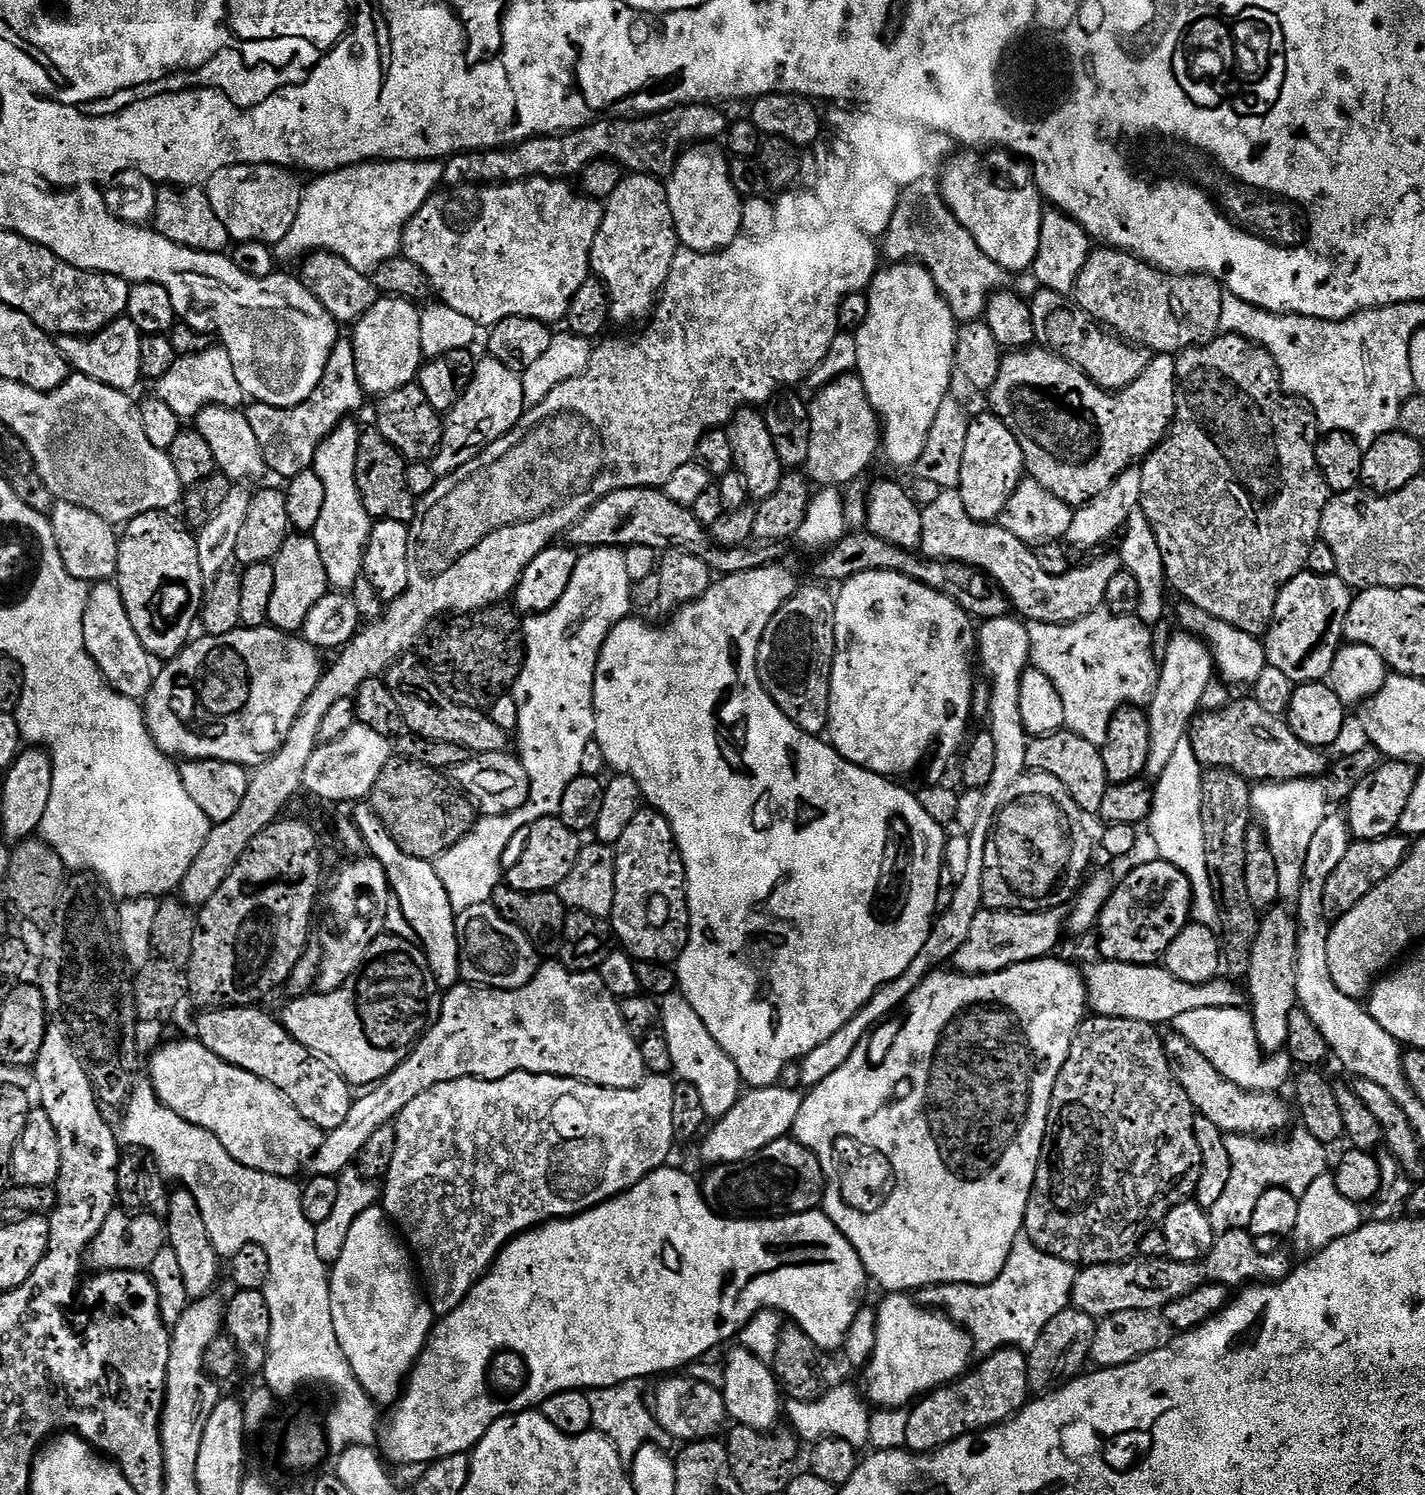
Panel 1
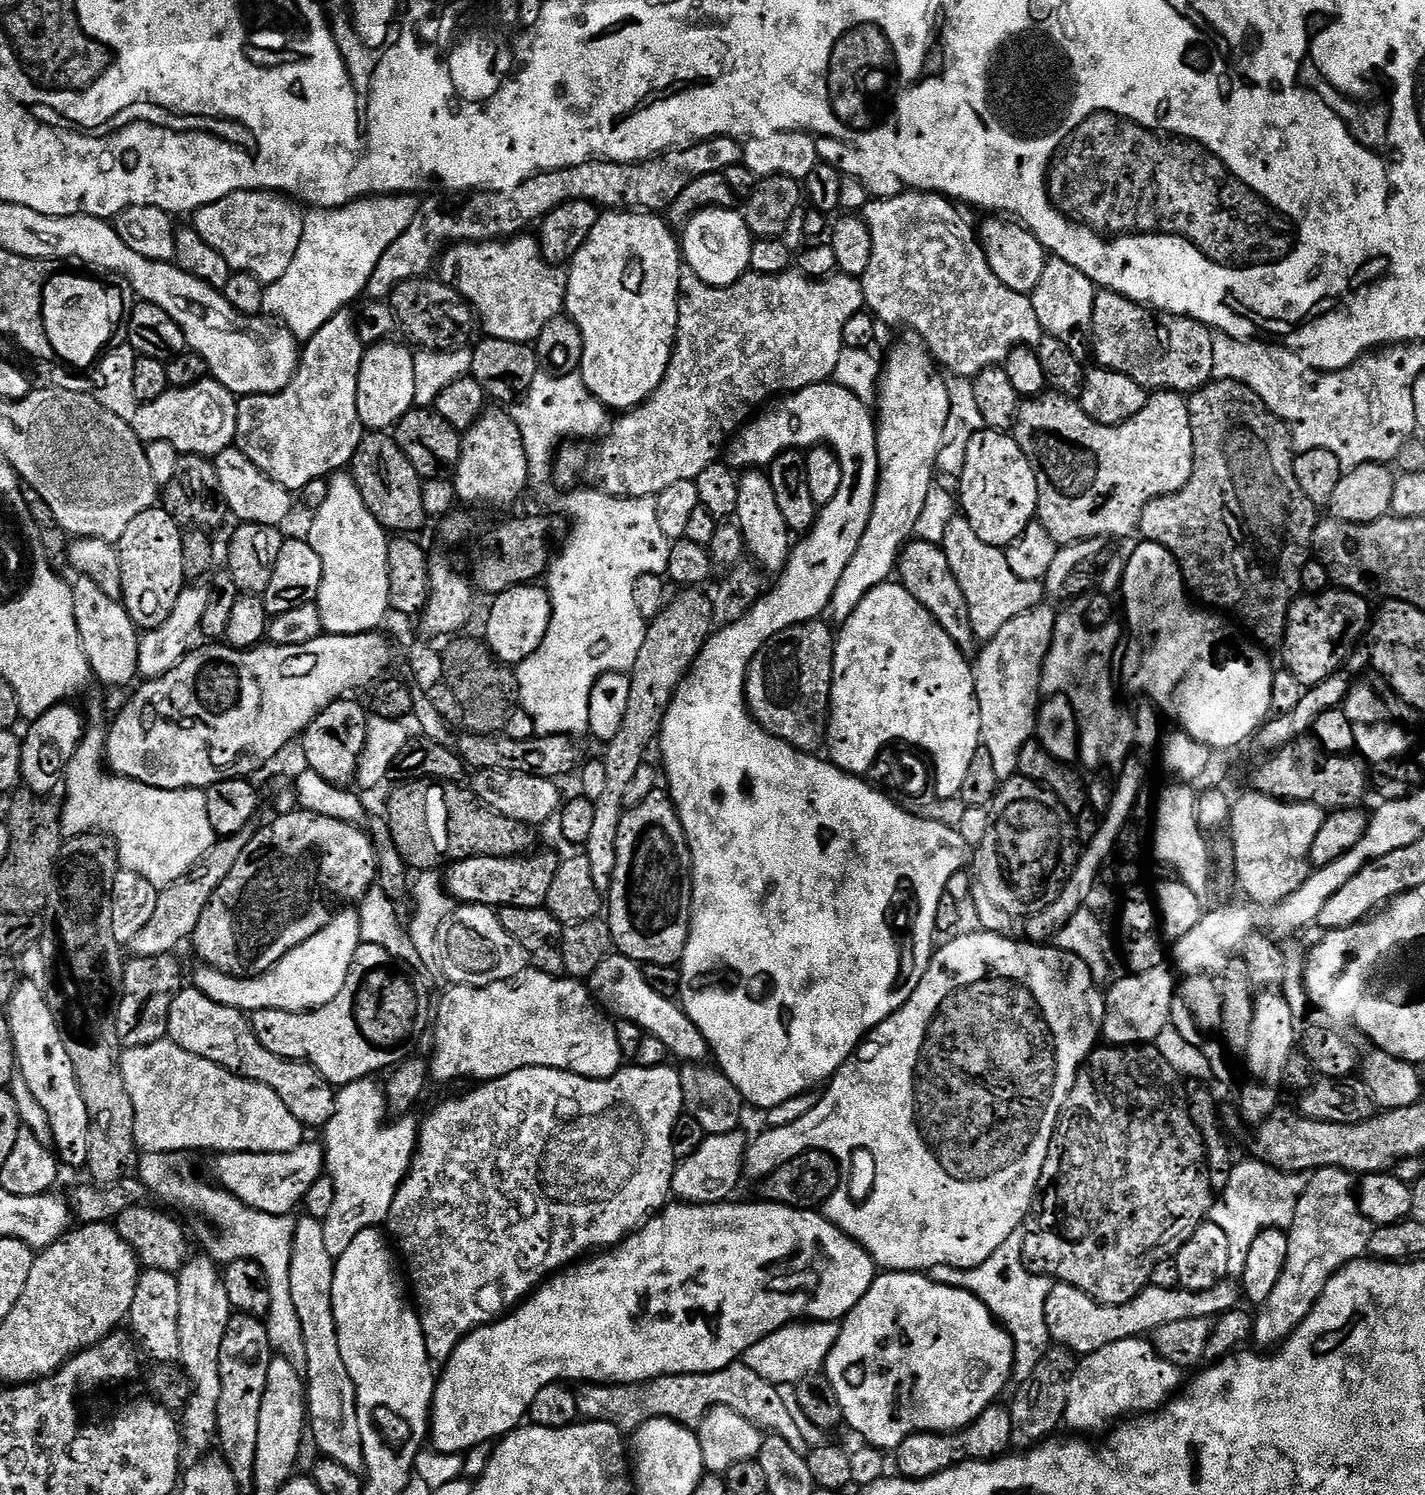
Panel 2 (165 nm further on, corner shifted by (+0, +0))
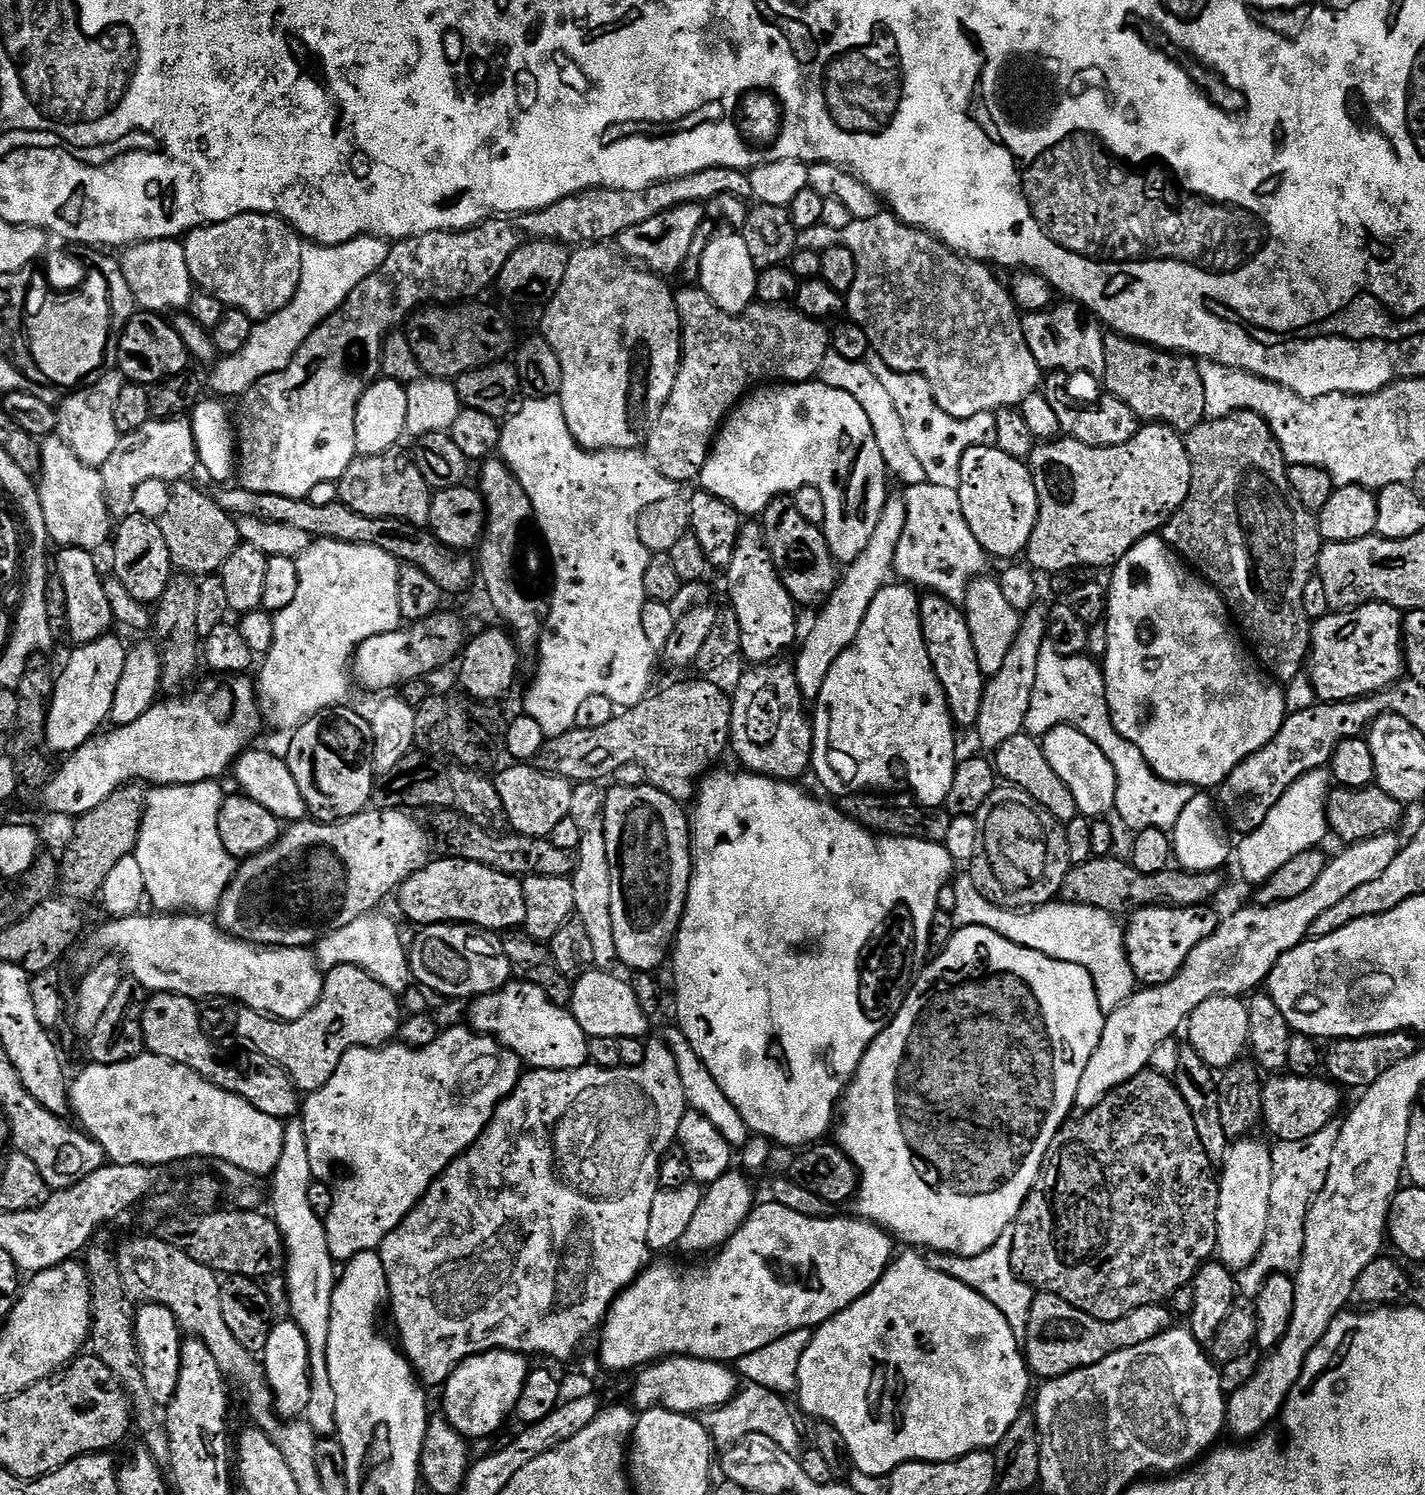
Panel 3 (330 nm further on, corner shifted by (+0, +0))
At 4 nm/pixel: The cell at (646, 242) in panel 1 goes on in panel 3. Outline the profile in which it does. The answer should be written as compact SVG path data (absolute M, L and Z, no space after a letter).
M597 242L587 246L580 246L569 255L566 266L566 278L562 278L562 286L558 286L558 294L543 309L544 317L540 320L539 335L558 354L558 362L562 366L562 386L558 399L562 410L566 414L566 424L570 426L570 434L580 443L582 448L599 450L613 448L614 450L630 450L631 448L643 449L648 443L650 434L674 390L676 375L680 369L682 355L682 333L680 330L680 315L676 309L676 298L673 289L668 289L669 281L665 277L645 270L641 265L631 261L621 254L615 247L605 246Z

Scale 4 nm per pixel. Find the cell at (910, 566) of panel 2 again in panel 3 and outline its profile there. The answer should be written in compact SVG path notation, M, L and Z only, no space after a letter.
M924 594L920 596L920 621L926 650L930 654L934 674L946 694L952 722L961 729L971 729L982 709L986 678L978 666L978 654L974 654L974 638L963 609L944 596Z

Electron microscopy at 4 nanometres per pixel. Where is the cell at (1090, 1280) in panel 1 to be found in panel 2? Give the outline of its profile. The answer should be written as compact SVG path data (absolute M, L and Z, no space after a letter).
M1056 1282L1050 1290L1050 1298L1046 1298L1044 1314L1049 1341L1083 1358L1114 1342L1147 1337L1170 1322L1186 1322L1186 1318L1212 1320L1223 1312L1241 1307L1241 1304L1241 1289L1232 1282L1219 1284L1205 1292L1168 1291L1149 1286L1125 1304L1099 1304L1082 1290Z

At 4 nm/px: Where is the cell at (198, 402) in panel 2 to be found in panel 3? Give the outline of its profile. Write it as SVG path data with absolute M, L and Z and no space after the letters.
M187 417L175 420L150 419L138 430L123 433L118 446L114 448L103 467L104 493L107 498L108 512L113 519L121 520L131 515L134 491L143 482L164 480L169 484L185 481L195 468L199 467L193 426Z

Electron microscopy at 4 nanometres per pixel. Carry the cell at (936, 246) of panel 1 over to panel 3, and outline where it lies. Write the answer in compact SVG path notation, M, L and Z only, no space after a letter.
M888 210L880 211L878 218L852 219L850 226L846 226L846 230L830 230L830 226L818 223L809 228L801 228L796 234L797 249L823 250L839 244L846 250L850 250L850 254L854 254L854 262L856 263L854 286L850 286L850 290L846 294L847 319L866 332L871 351L877 352L882 358L882 362L886 362L886 366L890 366L896 372L918 374L922 378L926 378L932 387L932 396L943 412L959 420L974 418L974 414L982 414L983 412L997 413L1001 408L1016 408L1027 396L1033 395L1041 387L1042 370L1038 366L1034 354L1030 354L1030 346L1022 334L1022 313L1017 308L1016 303L1012 301L1011 291L1000 285L999 278L995 276L997 273L989 265L955 252L954 249L946 247L944 243L936 239L932 233L923 232L920 228L911 228Z

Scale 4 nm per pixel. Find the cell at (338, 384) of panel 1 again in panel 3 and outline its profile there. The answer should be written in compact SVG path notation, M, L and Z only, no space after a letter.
M711 168L710 170L702 170L698 174L686 174L682 178L674 178L673 180L660 180L657 184L651 184L649 188L642 190L634 190L633 192L623 192L622 190L614 190L613 188L588 188L585 192L579 192L573 196L562 198L558 202L554 202L550 206L546 206L537 212L525 212L523 214L513 215L511 218L493 218L490 220L483 220L482 223L476 225L475 228L467 228L461 232L431 232L430 234L422 234L415 236L412 240L398 240L389 247L386 254L386 262L382 262L382 266L378 266L378 270L374 270L374 274L370 274L370 278L366 278L366 282L358 282L358 286L354 286L354 290L346 298L346 302L340 307L338 312L333 316L328 316L317 326L311 334L302 342L302 346L298 350L298 354L294 354L294 358L290 362L290 366L286 366L286 370L275 372L274 374L266 374L266 378L262 378L254 386L250 386L244 392L244 395L239 397L238 404L240 404L240 413L237 411L234 416L234 427L236 429L236 439L238 441L238 476L240 472L240 480L238 480L239 487L250 490L251 492L265 492L266 494L282 494L286 498L294 498L295 500L305 499L310 490L314 489L319 483L330 483L332 481L339 481L352 461L356 459L358 453L356 451L356 439L354 438L354 422L356 421L356 407L362 398L364 391L375 384L377 380L381 379L382 373L380 370L380 359L382 358L382 346L384 340L389 332L397 331L411 317L412 313L425 306L452 306L457 302L468 302L476 296L479 292L484 292L489 287L490 289L495 285L496 279L500 277L502 266L506 266L506 261L510 258L510 254L514 254L514 250L518 250L530 240L559 240L561 244L569 246L584 246L595 244L597 242L612 242L616 237L622 234L622 230L630 230L630 226L638 226L642 222L647 222L650 218L655 218L656 215L662 214L666 210L670 210L674 206L682 206L683 204L703 204L719 195L730 194L737 196L742 201L748 202L752 200L752 191L750 190L750 178L748 172L739 172L733 168Z

